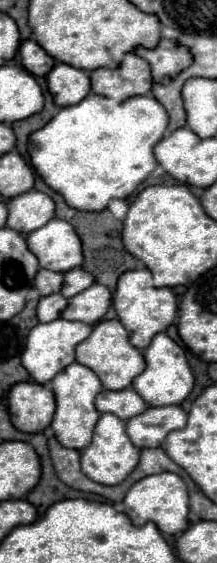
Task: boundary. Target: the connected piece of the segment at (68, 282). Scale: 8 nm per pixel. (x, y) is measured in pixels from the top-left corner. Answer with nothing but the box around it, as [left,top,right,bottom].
[61,268,95,298]

